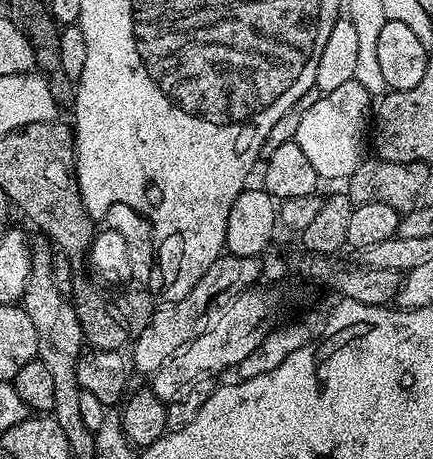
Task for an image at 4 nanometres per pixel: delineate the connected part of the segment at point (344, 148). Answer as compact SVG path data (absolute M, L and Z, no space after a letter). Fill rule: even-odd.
M351 80L330 93L322 93L319 103L312 105L303 114L303 144L307 159L311 159L311 167L317 169L322 178L329 181L344 182L361 166L365 145L367 149L367 126L371 121L371 94L358 83Z

